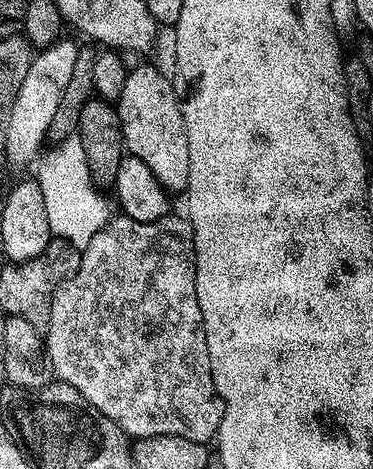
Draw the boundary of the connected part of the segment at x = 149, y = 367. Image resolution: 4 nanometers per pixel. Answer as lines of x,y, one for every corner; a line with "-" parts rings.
118,215
111,219
82,250
80,271
76,271
76,275
56,291
56,295
52,299
48,332
45,334
44,340
53,376
57,380
76,387
76,391
80,391
80,395
84,395
84,399
88,399
88,403
92,403
92,407
96,407
96,411
108,415
108,419
112,419
112,423
119,425
126,432
127,437
131,439
179,437
203,443
213,442
217,438
223,403
218,392
214,390
206,332
200,315
200,303
196,299
194,232
185,216
171,215
152,223
140,223
125,215

